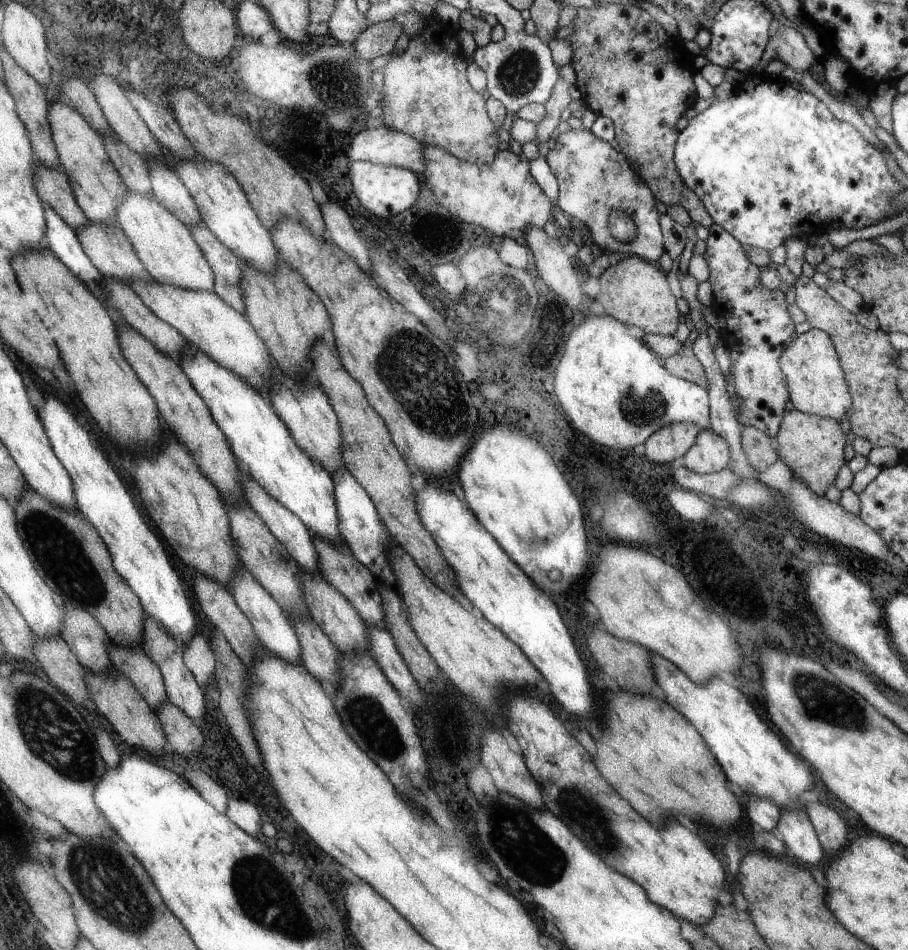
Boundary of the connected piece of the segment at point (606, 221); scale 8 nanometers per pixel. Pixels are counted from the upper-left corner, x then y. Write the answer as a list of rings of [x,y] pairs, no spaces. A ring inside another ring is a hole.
[[[571,129],[555,135],[546,160],[559,184],[557,208],[573,222],[588,227],[596,252],[643,256],[653,263],[662,258],[665,248],[655,195],[615,144],[600,140],[588,129]],[[612,211],[632,217],[638,230],[633,241],[625,243],[612,236]]]

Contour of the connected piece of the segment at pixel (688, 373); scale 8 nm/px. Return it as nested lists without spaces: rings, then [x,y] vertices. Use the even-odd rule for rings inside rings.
[[[683,346],[679,353],[664,359],[663,364],[677,377],[683,377],[684,380],[700,385],[706,390],[709,387],[706,369],[694,354],[693,349]]]

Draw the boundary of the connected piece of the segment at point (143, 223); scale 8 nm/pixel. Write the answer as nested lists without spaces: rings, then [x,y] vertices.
[[[128,189],[118,210],[118,220],[119,228],[131,241],[135,252],[156,281],[185,289],[214,290],[214,272],[199,243],[187,225],[159,201]]]

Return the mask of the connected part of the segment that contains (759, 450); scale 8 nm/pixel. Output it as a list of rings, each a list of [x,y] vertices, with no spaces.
[[[744,427],[741,434],[743,451],[756,471],[764,471],[779,459],[777,450],[772,447],[770,437],[754,427]]]

